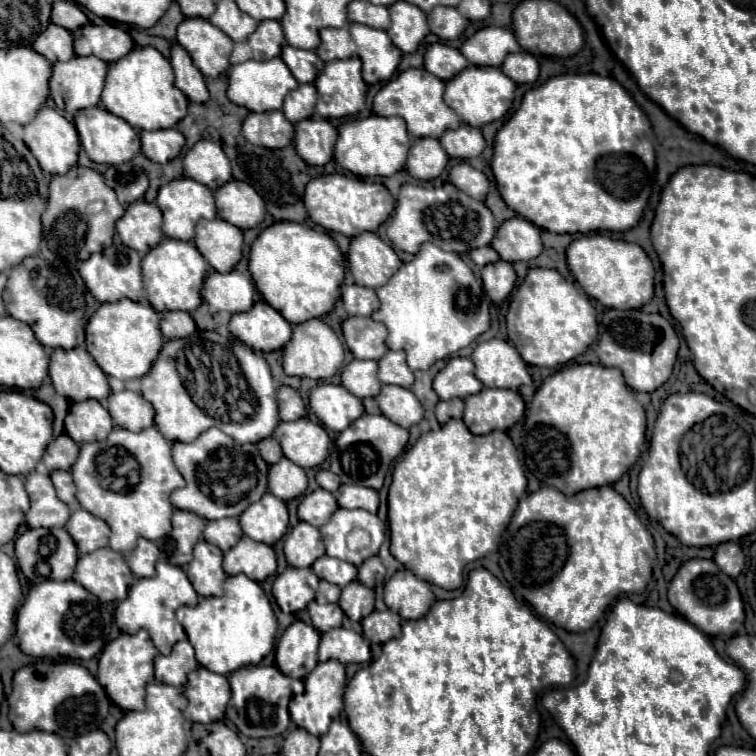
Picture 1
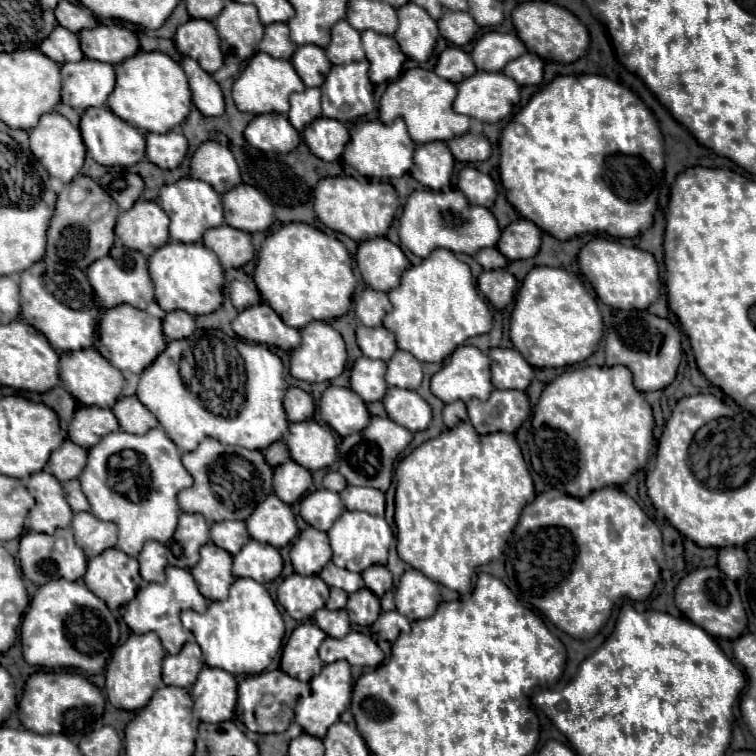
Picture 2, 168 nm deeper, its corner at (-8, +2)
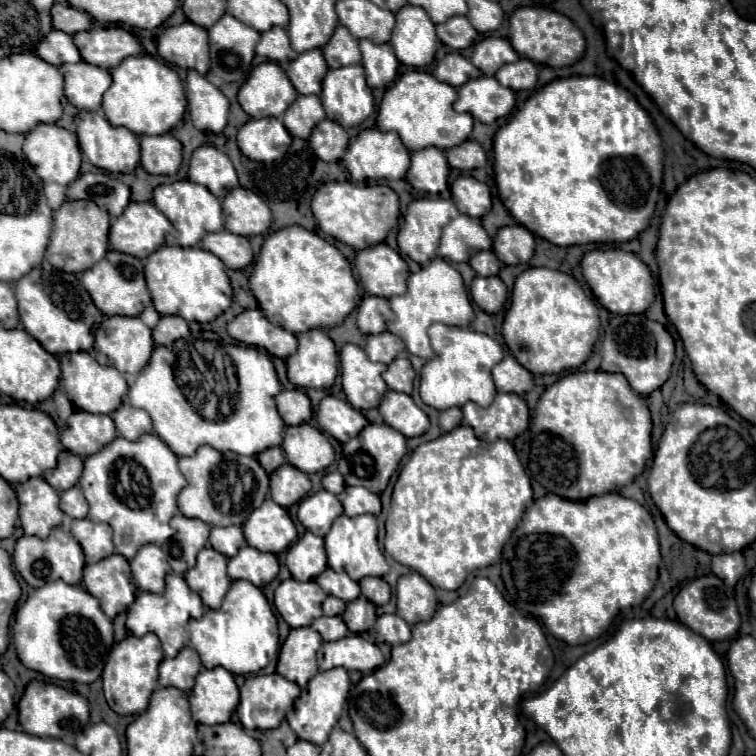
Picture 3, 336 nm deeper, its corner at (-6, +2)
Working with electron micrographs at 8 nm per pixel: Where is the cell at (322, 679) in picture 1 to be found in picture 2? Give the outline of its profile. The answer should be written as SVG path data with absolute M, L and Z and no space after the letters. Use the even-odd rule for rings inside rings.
M338 660L334 664L326 664L318 676L310 680L310 696L300 698L296 704L296 722L304 728L304 732L310 732L312 736L324 738L328 728L340 720L340 714L350 704L352 696L352 676L350 676L350 664L346 660Z

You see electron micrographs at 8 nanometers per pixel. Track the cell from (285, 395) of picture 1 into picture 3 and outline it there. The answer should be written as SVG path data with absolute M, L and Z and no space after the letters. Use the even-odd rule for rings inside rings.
M282 390L276 396L276 406L278 412L284 420L286 426L296 426L296 424L306 424L312 418L312 406L310 398L306 396L304 390Z

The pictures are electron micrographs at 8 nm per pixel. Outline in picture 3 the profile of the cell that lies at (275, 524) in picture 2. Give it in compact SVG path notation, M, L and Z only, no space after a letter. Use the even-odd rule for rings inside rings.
M266 498L256 512L242 526L246 542L260 552L278 554L286 550L298 536L294 522L288 512L278 506L272 498Z

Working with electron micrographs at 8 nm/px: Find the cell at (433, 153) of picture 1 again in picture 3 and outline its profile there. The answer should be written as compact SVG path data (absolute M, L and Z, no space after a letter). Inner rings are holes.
M422 148L412 152L412 164L408 168L406 180L418 192L440 194L448 190L448 162L444 152L438 148Z

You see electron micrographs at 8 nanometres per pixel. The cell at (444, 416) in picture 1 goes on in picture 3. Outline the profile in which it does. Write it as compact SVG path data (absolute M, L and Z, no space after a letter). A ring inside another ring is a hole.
M448 408L440 412L440 430L450 432L456 426L462 424L462 410L460 408Z

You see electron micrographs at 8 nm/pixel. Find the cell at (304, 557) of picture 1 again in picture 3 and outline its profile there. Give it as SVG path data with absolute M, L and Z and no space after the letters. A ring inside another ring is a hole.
M306 532L298 542L288 548L286 566L294 580L310 582L326 568L324 540L312 532Z

